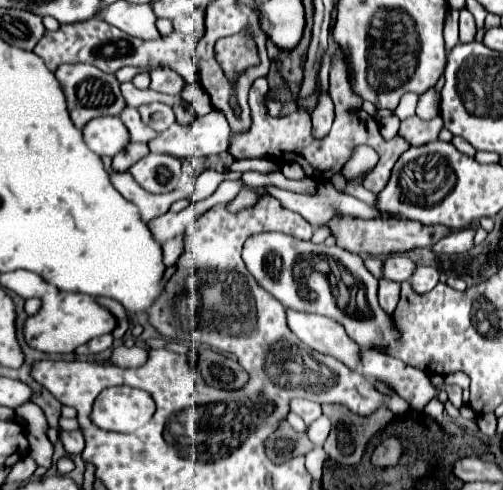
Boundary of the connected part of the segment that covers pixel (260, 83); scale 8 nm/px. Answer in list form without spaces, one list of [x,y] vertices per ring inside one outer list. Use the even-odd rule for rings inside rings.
[[[329,39],[329,53],[331,53],[331,59],[333,59],[333,69],[331,69],[331,77],[329,77],[329,95],[333,95],[333,103],[335,103],[335,123],[333,123],[333,129],[329,131],[329,135],[325,139],[313,139],[311,135],[311,121],[309,121],[309,115],[305,111],[295,111],[287,117],[281,117],[281,119],[273,119],[269,117],[267,113],[267,107],[265,107],[265,93],[267,93],[267,81],[265,79],[257,79],[253,85],[251,85],[251,91],[249,91],[249,107],[251,107],[251,127],[249,131],[243,131],[243,133],[231,133],[229,137],[229,153],[235,157],[235,159],[245,159],[245,157],[273,157],[277,155],[277,151],[283,151],[287,153],[285,159],[291,159],[295,163],[299,163],[307,177],[319,181],[319,183],[325,183],[333,177],[333,173],[337,173],[341,169],[341,165],[345,165],[351,155],[353,155],[353,149],[359,147],[359,145],[371,145],[379,155],[379,163],[377,167],[367,175],[367,179],[364,180],[363,186],[373,193],[379,193],[385,183],[389,181],[389,175],[391,175],[391,169],[395,165],[395,161],[399,159],[399,155],[403,151],[409,149],[409,143],[403,139],[403,137],[393,137],[391,141],[383,141],[381,133],[379,133],[379,125],[373,117],[365,115],[365,113],[349,113],[351,107],[359,107],[361,105],[361,99],[355,95],[355,91],[351,89],[351,83],[349,83],[349,71],[345,67],[345,59],[343,59],[343,53],[341,49],[333,43],[333,39]]]

